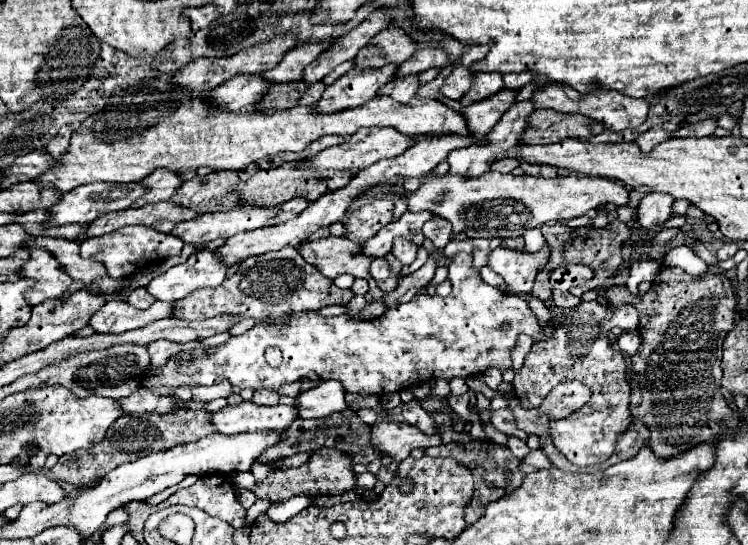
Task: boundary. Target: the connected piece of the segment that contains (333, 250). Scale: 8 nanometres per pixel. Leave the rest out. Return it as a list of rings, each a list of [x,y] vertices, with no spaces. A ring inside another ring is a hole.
[[[328,236],[316,242],[304,242],[298,246],[298,252],[308,264],[316,266],[330,280],[334,280],[340,274],[352,274],[354,278],[368,280],[368,293],[372,300],[381,299],[385,295],[369,274],[372,258],[360,254],[360,250],[352,254],[348,238]]]

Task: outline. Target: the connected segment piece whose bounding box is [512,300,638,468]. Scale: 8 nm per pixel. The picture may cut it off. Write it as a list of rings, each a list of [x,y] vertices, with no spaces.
[[[580,302],[580,306],[574,308],[574,312],[566,314],[560,318],[560,322],[554,326],[554,334],[552,338],[534,342],[532,350],[526,354],[524,358],[524,366],[520,368],[520,372],[516,372],[514,376],[514,394],[518,396],[520,404],[524,408],[538,408],[542,404],[542,400],[546,398],[546,394],[560,382],[568,382],[568,380],[578,380],[586,386],[592,388],[592,398],[586,404],[584,410],[574,412],[572,416],[564,418],[564,420],[554,420],[550,422],[550,436],[554,446],[576,466],[596,466],[606,462],[618,442],[618,436],[628,430],[632,416],[628,410],[628,402],[630,402],[630,386],[626,380],[626,362],[623,354],[615,350],[610,342],[608,342],[608,332],[610,328],[620,326],[622,330],[636,330],[638,326],[638,314],[636,310],[632,310],[632,306],[620,306],[620,310],[612,310],[612,306],[608,304],[600,304],[600,302]]]

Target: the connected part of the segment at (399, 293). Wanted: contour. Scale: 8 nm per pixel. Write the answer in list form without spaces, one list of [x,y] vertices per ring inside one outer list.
[[[436,250],[418,272],[410,274],[410,276],[402,276],[400,284],[398,284],[398,290],[384,296],[384,302],[388,304],[388,308],[392,308],[396,304],[402,304],[402,302],[410,302],[416,296],[416,292],[434,278],[434,270],[436,270],[436,262],[434,260],[438,256],[442,256],[442,254],[444,254],[444,250]]]

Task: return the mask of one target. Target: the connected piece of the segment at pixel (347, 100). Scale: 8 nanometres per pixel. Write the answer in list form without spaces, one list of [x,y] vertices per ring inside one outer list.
[[[384,66],[380,70],[350,70],[328,86],[322,98],[316,102],[316,110],[322,114],[334,114],[340,110],[356,108],[376,96],[376,92],[390,80],[394,80],[396,66]]]

